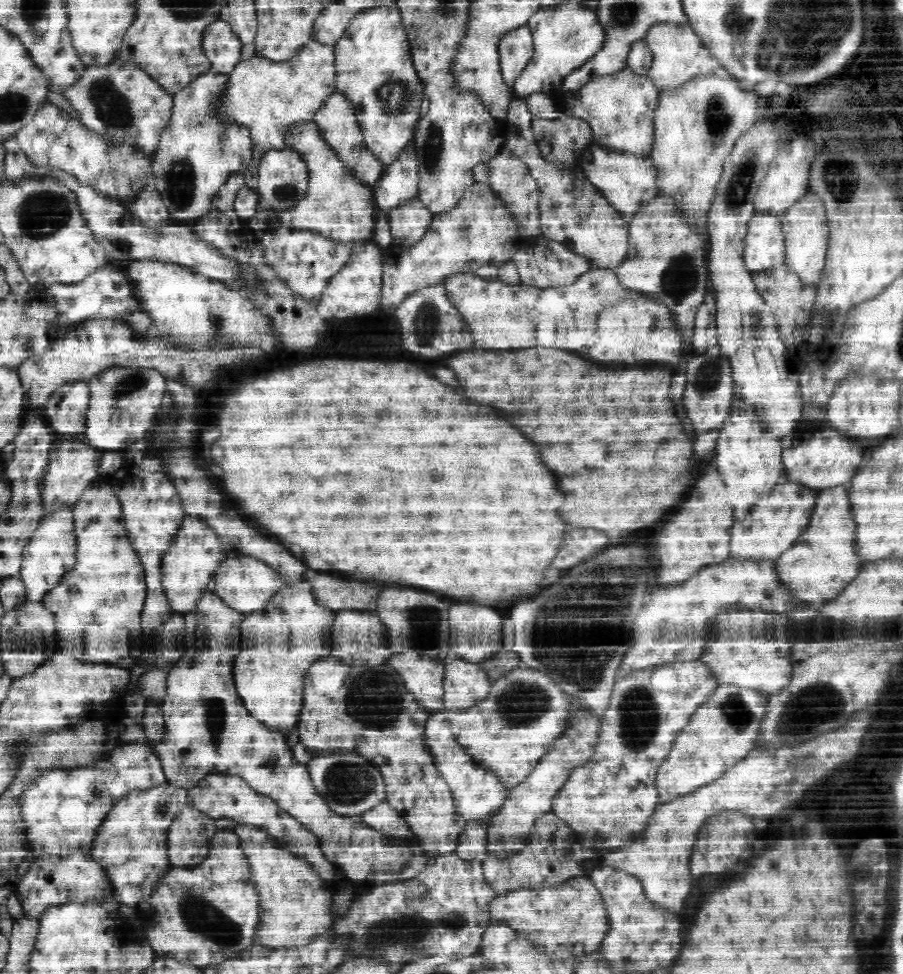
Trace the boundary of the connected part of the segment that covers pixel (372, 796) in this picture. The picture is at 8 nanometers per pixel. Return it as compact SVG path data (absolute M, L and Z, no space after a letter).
M350 753L322 754L310 758L307 772L316 792L330 806L338 804L338 812L344 815L362 814L380 800L387 798L384 780L378 769L363 756Z

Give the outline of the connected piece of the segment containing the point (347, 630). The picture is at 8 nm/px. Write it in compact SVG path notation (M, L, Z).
M358 609L338 610L334 612L334 618L332 620L331 626L332 628L330 628L330 632L332 632L332 642L334 642L334 648L332 648L332 656L346 656L346 658L339 658L339 662L342 662L342 663L348 662L348 665L350 667L361 669L361 668L358 668L358 666L362 666L362 669L363 669L364 667L367 668L368 666L369 667L376 666L376 664L382 664L386 662L387 657L392 653L386 645L387 631L385 628L385 624L381 621L381 618L379 617L379 614L376 611L366 610L366 612L362 612L362 610L358 610Z

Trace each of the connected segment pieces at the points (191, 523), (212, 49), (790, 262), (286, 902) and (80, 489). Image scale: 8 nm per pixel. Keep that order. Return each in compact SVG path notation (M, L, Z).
M190 514L182 520L180 530L162 556L162 586L170 608L184 612L194 608L198 598L208 590L206 584L217 571L218 564L226 557L220 550L218 536L204 522Z
M219 14L206 24L202 34L202 48L212 63L211 72L228 74L240 62L242 43L229 21L220 19Z
M808 192L797 200L780 219L785 241L785 264L797 272L800 278L808 284L817 284L822 268L824 268L829 241L827 212L822 198Z
M238 823L232 830L240 836L240 844L250 864L262 910L262 920L256 924L254 932L254 944L275 949L294 948L306 946L319 936L329 934L333 914L330 906L334 896L334 892L328 888L330 884L326 884L314 872L310 863L297 855L282 852L274 846L274 842L266 842L270 836L264 830Z
M83 434L54 435L48 450L48 464L44 466L44 472L39 481L41 491L38 492L38 499L42 503L45 515L72 510L86 489L92 488L97 482L103 480L103 475L100 475L102 456L104 456L104 450L90 446Z

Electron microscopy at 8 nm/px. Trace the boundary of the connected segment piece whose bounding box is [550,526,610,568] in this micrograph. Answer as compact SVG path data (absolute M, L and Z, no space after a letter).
M568 526L550 566L552 568L570 568L570 566L582 562L586 556L600 552L608 542L610 542L608 536L594 528Z

